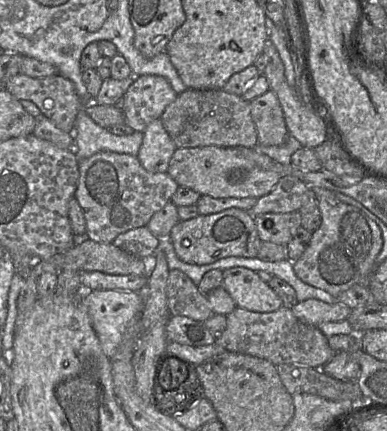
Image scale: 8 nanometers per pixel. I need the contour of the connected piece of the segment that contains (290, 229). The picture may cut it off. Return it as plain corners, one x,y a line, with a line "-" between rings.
299,211
288,213
265,213
255,218
258,236
261,241
287,245
295,231
301,226

